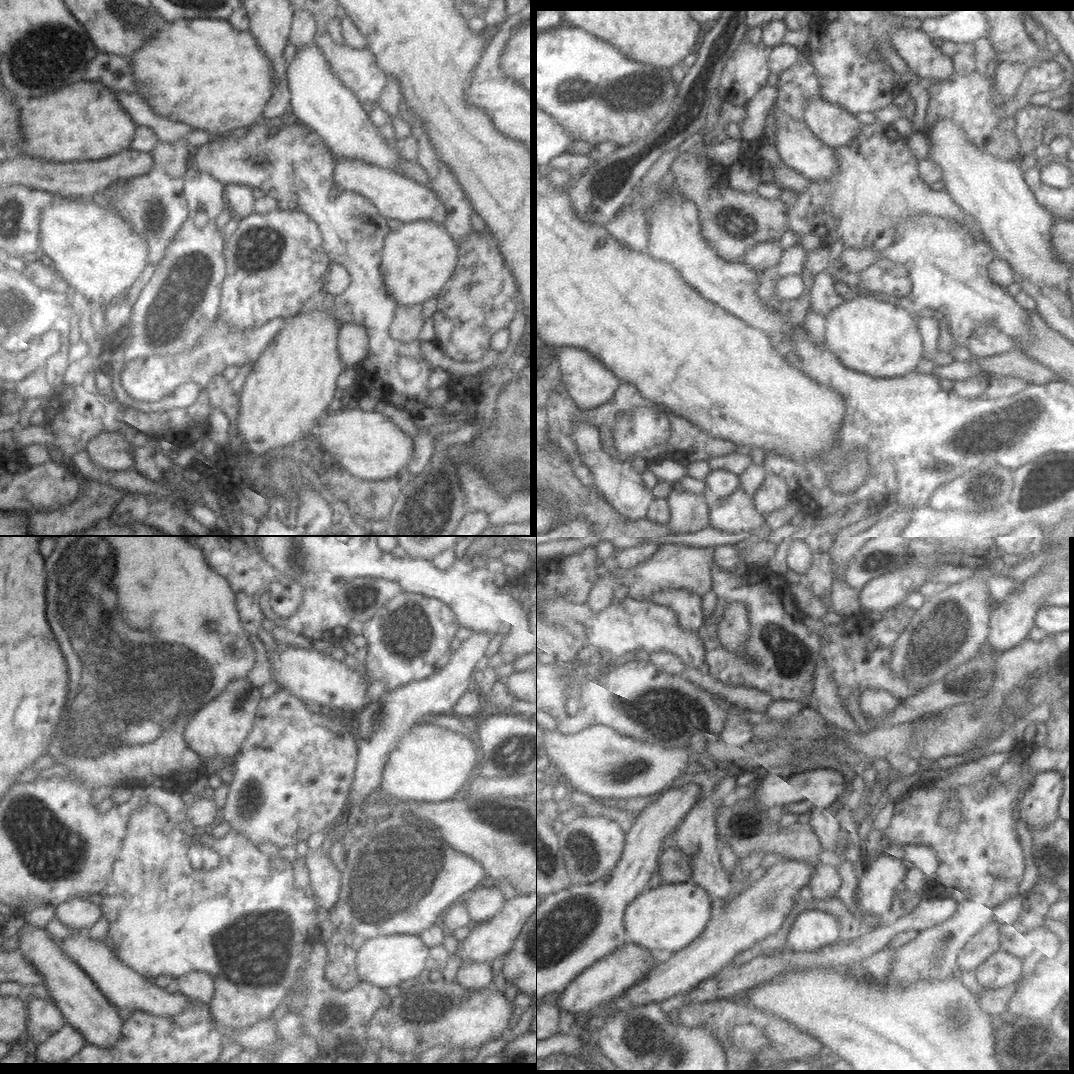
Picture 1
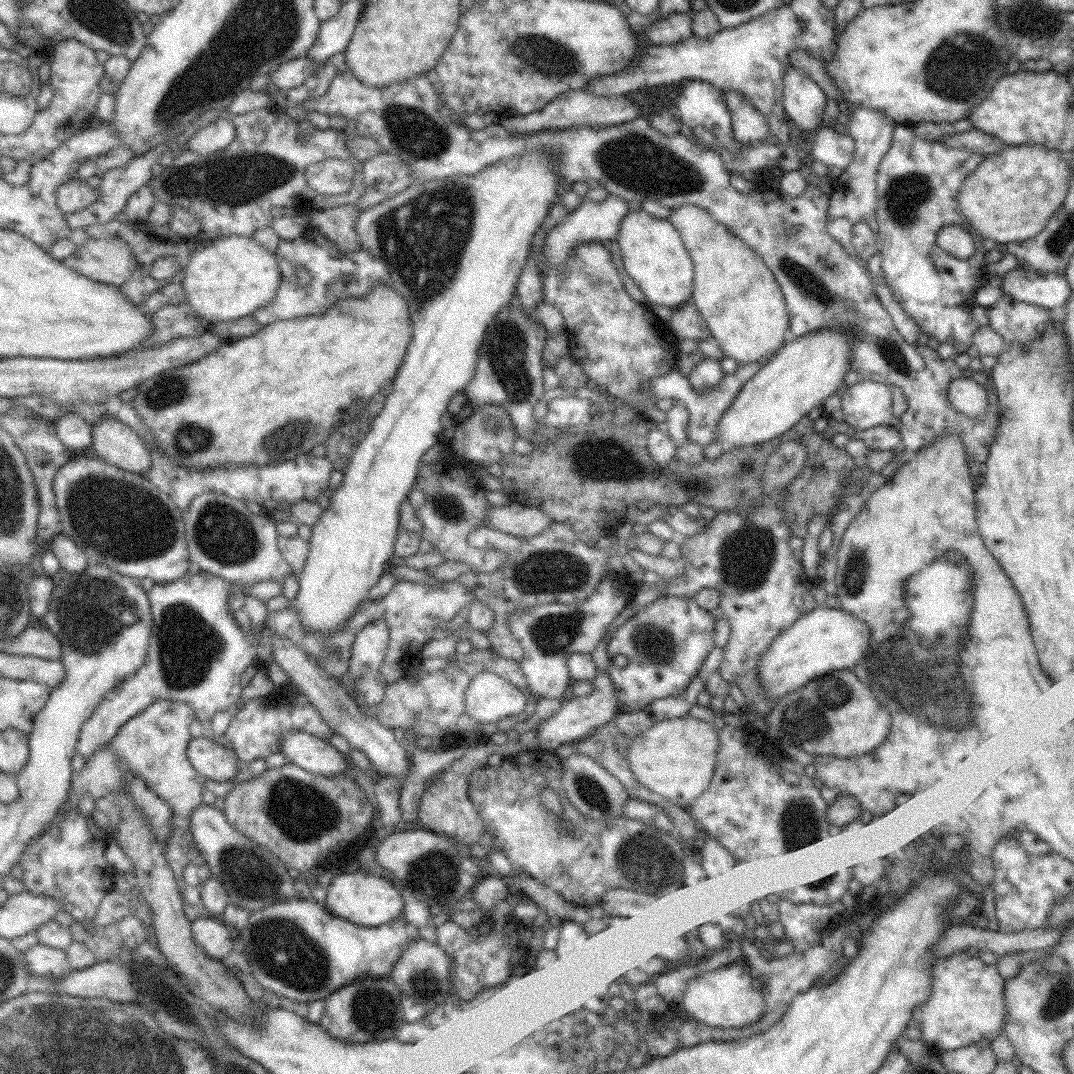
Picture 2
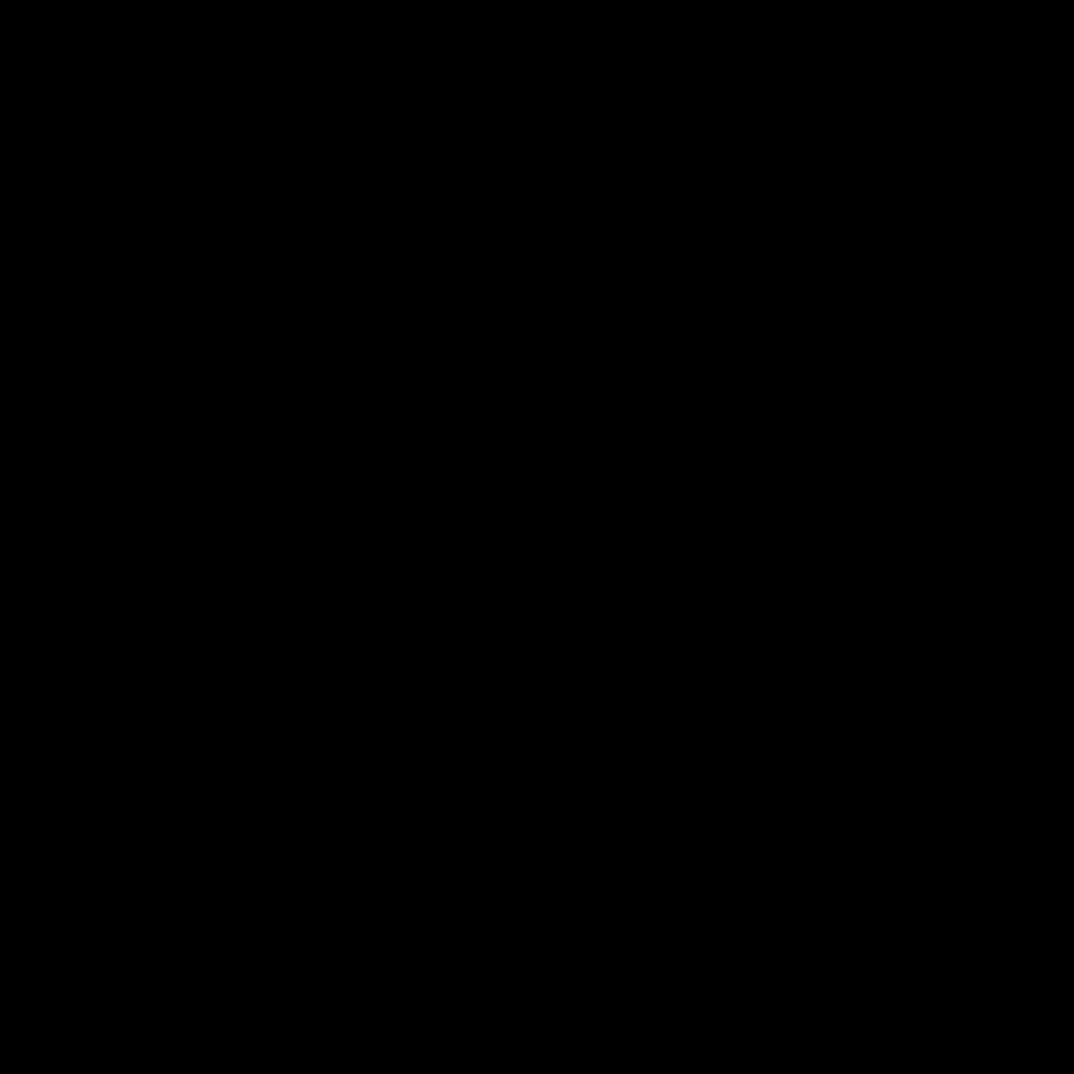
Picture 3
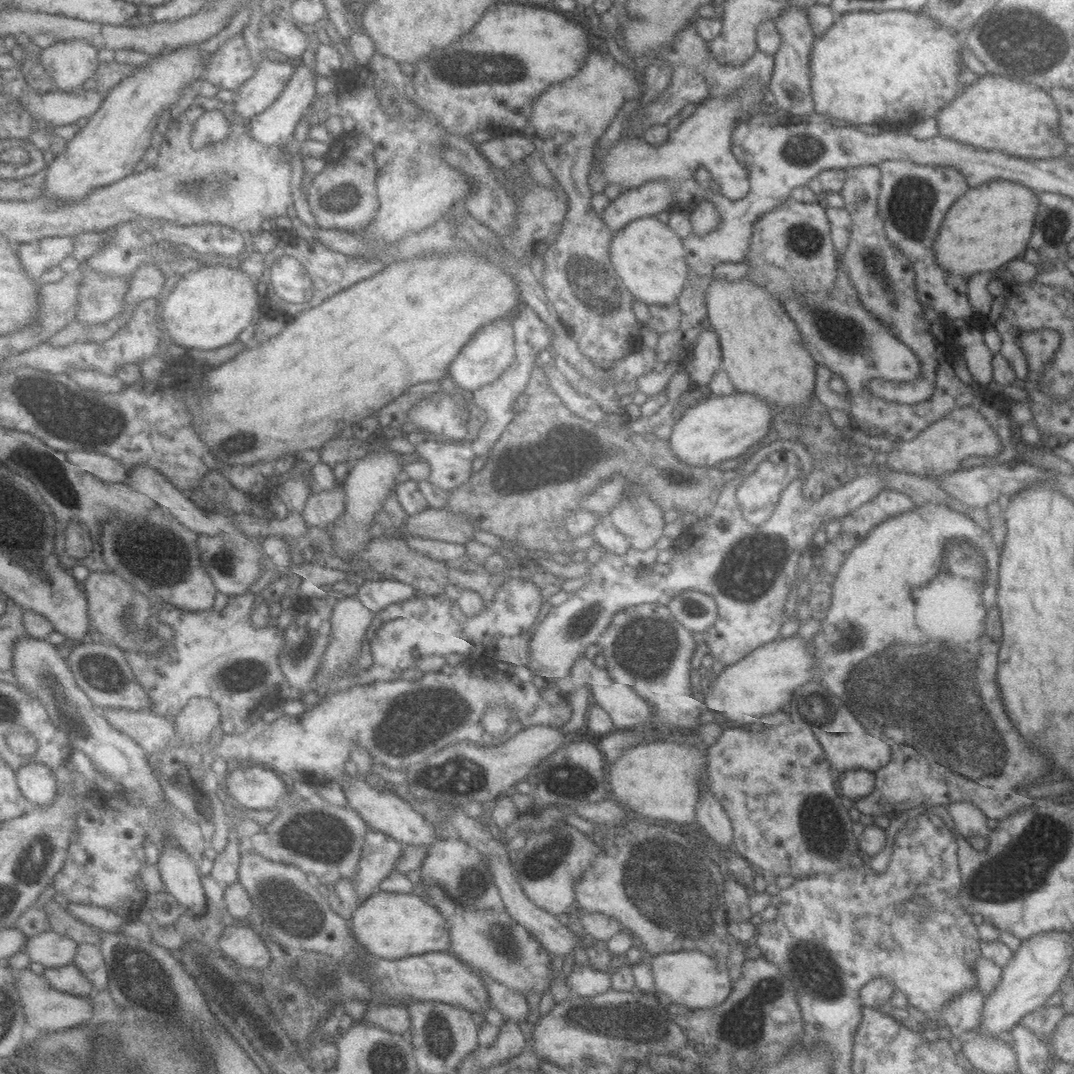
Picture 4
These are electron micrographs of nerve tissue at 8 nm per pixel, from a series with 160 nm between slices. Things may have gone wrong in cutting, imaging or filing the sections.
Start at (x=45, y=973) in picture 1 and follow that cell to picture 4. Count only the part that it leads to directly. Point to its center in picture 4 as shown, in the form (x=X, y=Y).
(x=1033, y=974)

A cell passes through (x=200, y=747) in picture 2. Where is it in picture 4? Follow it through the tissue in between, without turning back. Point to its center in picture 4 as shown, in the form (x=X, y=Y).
(x=254, y=787)

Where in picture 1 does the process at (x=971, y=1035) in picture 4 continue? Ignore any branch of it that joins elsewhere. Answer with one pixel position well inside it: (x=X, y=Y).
(x=67, y=1044)

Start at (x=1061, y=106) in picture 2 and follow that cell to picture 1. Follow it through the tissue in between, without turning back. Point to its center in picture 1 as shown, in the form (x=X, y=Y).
(x=83, y=122)

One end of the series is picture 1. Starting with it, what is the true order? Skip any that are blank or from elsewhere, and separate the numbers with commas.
1, 4, 2

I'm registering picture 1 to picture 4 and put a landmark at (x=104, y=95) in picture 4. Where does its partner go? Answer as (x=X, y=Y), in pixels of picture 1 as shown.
(x=969, y=114)

